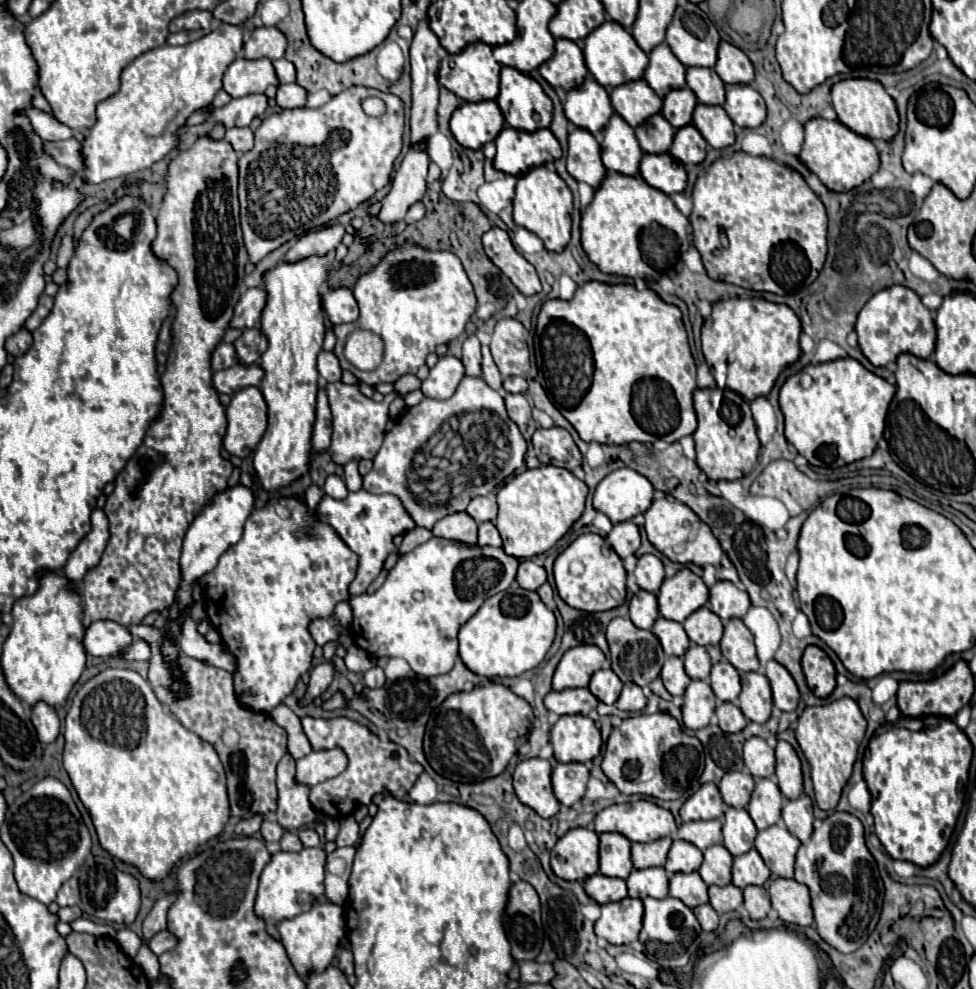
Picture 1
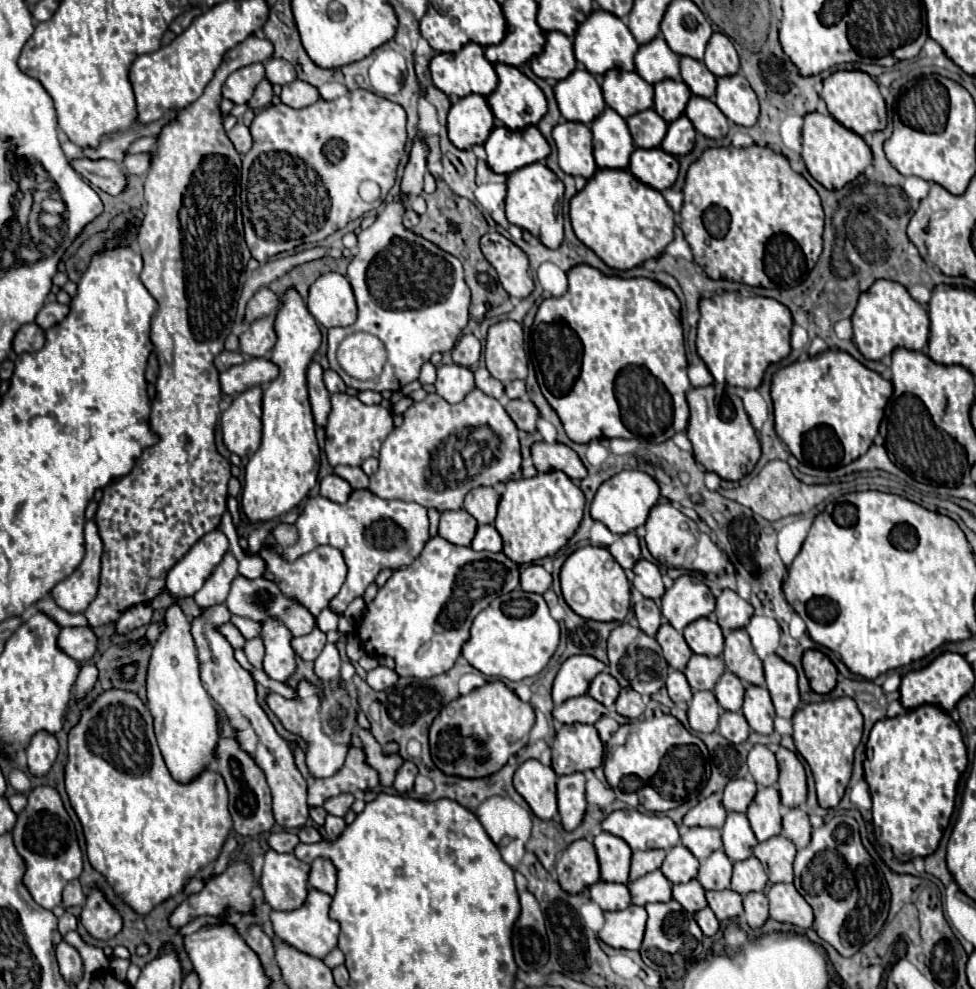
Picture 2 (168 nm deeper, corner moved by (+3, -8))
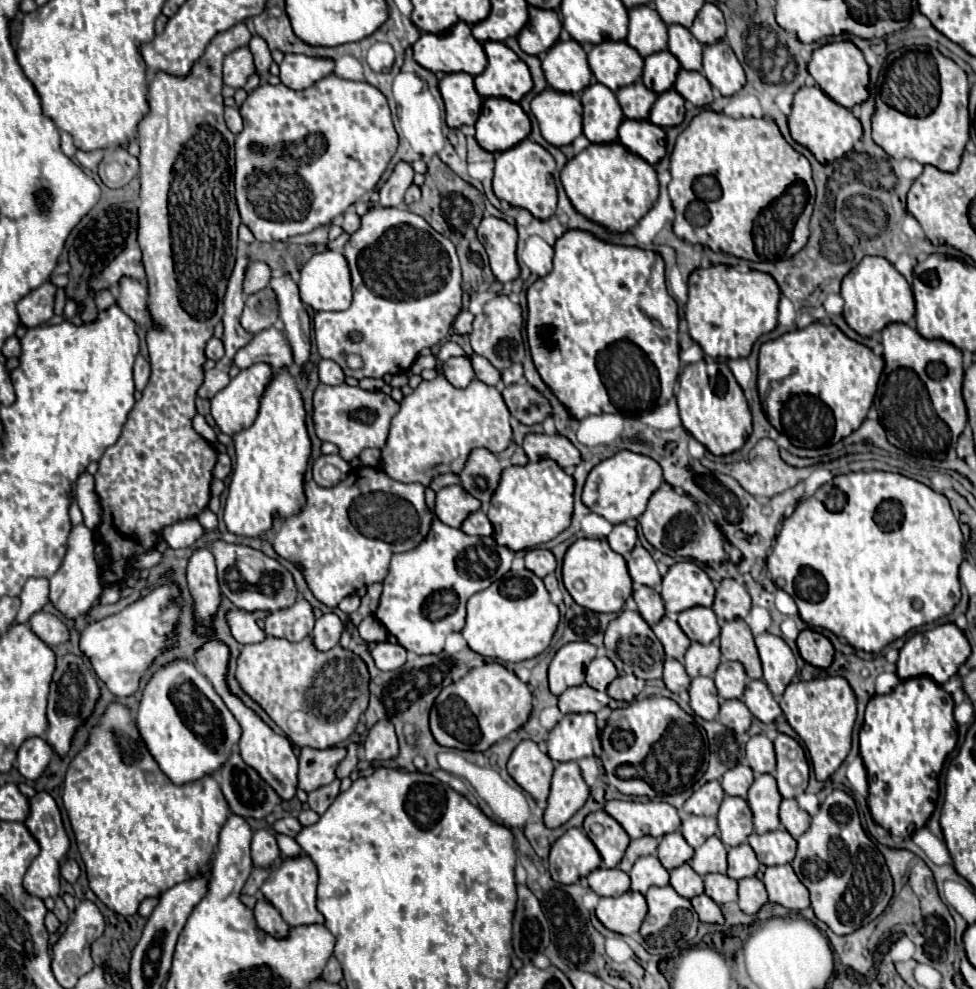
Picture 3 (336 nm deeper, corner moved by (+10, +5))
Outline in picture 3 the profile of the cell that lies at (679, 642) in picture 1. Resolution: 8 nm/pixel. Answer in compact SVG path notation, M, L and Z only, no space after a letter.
M664 616L658 624L652 626L652 630L658 636L658 640L662 642L664 650L666 650L666 656L682 662L682 658L684 658L684 654L690 646L690 640L686 638L686 634L682 634L682 628L678 626L676 618Z

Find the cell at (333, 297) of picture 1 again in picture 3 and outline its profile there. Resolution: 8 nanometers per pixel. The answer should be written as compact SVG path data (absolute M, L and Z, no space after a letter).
M320 252L314 254L300 270L300 298L306 306L314 310L346 310L352 302L352 282L350 282L350 268L342 252Z

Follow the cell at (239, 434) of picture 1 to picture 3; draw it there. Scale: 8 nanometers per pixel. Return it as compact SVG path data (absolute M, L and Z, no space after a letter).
M264 362L254 364L254 366L250 366L250 368L240 370L240 374L238 374L236 378L232 378L230 384L228 384L226 388L222 388L222 390L210 400L210 404L212 404L210 414L212 414L214 422L216 422L216 426L218 426L224 434L232 436L232 434L236 434L236 432L240 432L240 430L252 426L252 422L256 420L258 408L260 408L262 394L264 394L264 390L266 390L266 386L270 384L272 376L274 376L274 370L270 368L270 364L264 364Z

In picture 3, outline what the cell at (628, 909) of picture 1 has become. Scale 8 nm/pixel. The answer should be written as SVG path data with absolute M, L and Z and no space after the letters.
M628 890L618 898L600 898L596 906L598 920L612 932L634 934L640 930L648 912L646 898L640 892Z

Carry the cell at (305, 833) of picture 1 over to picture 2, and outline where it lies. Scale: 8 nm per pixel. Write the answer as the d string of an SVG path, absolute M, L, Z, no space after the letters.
M301 827L297 837L299 837L301 843L317 843L317 841L321 841L321 835L319 835L319 831L315 827Z

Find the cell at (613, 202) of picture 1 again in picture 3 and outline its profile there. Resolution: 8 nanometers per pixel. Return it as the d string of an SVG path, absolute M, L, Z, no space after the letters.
M610 142L610 146L590 144L566 162L560 180L580 214L600 222L612 232L632 230L658 198L656 170L644 158L626 150L620 142Z

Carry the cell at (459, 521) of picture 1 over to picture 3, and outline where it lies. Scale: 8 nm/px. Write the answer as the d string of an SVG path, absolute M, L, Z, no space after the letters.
M454 484L436 492L434 512L444 524L452 528L460 528L460 524L468 518L468 514L476 512L480 506L482 504L478 502L478 498L466 494L466 490L462 490L460 484Z

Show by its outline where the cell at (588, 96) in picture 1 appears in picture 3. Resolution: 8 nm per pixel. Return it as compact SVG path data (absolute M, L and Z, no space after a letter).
M558 40L542 60L542 70L548 84L554 90L578 94L592 82L592 72L586 60L582 44L570 40Z

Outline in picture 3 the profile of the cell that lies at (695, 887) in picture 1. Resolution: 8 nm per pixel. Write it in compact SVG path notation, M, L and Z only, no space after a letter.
M688 862L686 866L678 866L678 870L670 872L670 884L684 898L694 898L704 892L702 876L698 876Z

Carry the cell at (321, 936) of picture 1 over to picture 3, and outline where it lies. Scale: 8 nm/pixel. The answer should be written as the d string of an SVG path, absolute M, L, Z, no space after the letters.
M300 854L294 858L282 858L278 868L266 878L262 884L262 894L268 902L272 902L282 918L290 926L302 926L302 924L322 924L324 918L316 910L316 884L318 884L318 872L314 862L310 860L308 854Z

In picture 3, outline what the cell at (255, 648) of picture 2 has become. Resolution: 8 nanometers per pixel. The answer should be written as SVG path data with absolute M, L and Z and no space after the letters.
M266 636L258 644L244 644L238 662L236 662L236 680L240 688L262 706L262 710L276 722L276 726L282 728L282 732L300 748L332 748L344 742L358 724L360 714L368 706L368 684L370 684L370 672L364 660L354 654L352 650L346 650L342 646L334 646L326 652L314 650L312 636L306 636L300 642L290 642L284 638Z

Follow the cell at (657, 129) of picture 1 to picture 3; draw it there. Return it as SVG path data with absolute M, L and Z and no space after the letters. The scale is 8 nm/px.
M638 80L630 86L622 86L616 90L616 98L622 106L622 112L626 118L644 120L650 114L652 104L656 102L656 94L652 90L646 90L646 86Z

